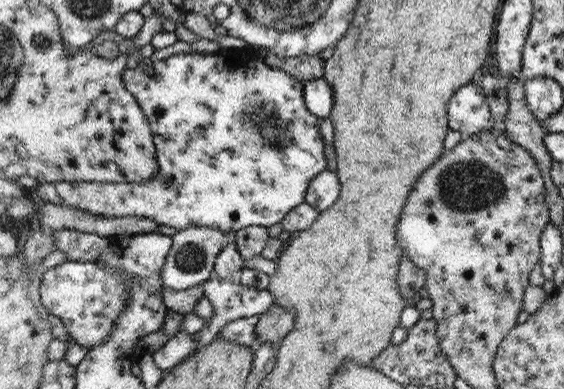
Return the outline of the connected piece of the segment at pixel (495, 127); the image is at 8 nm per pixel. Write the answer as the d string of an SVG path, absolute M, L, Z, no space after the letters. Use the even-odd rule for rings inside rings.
M473 83L461 86L448 101L448 126L453 131L459 131L463 139L473 138L481 131L504 131L504 122L496 122L491 115L485 94L479 85Z

